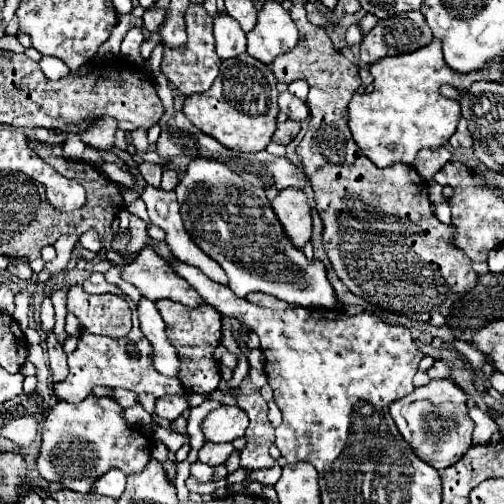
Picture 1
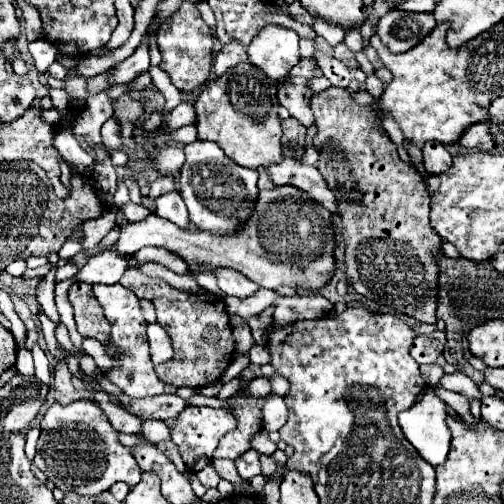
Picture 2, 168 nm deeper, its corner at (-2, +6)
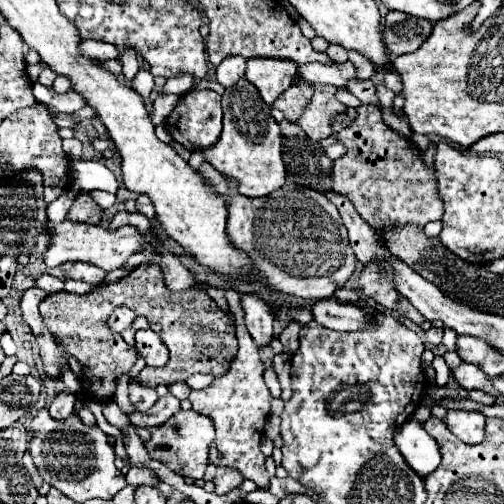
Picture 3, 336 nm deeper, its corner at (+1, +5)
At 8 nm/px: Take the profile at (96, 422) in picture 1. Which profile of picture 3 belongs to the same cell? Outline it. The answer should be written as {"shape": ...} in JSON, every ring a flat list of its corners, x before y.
{"shape":[[39,409,39,413,29,423,29,433,29,451,39,469,39,475,75,503,85,503,95,497,113,499,115,493,127,485,115,467,115,449,109,445,107,435,99,427,89,429,83,425,75,413,65,421,57,421,49,417,47,409]]}

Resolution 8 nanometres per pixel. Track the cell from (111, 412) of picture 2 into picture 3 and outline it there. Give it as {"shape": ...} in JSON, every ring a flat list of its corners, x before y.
{"shape":[[131,467,127,473,127,483,137,487,137,485,157,485,159,479,149,471,149,469,139,469,139,467]]}

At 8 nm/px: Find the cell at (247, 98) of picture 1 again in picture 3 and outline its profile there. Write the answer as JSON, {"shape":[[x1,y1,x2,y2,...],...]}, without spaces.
{"shape":[[241,79,223,93,223,133,213,149,201,151,205,159,223,175,239,183,239,193,245,197,267,197,285,185,285,165,279,123,271,115,271,107,257,97,257,89]]}

